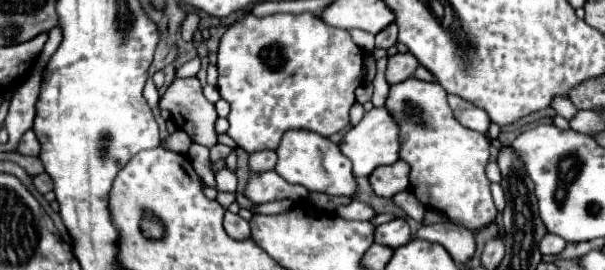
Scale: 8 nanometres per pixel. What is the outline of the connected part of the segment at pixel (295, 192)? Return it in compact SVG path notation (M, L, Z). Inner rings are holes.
M265 171L265 173L251 173L245 185L245 197L257 205L277 199L299 201L307 197L307 189L301 185L289 185L275 171Z

